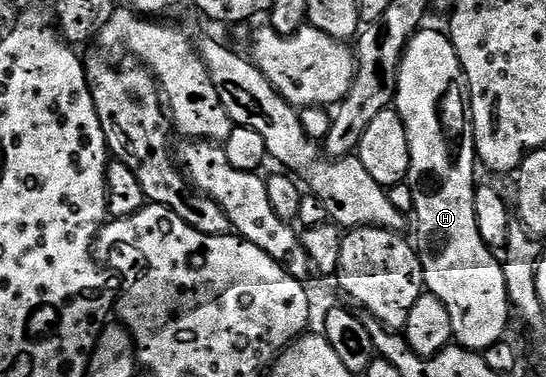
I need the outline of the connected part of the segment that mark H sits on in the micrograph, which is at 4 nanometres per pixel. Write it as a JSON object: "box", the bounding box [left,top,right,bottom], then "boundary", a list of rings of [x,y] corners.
{"box":[393,29,512,352],"boundary":[[[420,29],[411,37],[406,46],[406,52],[400,65],[398,74],[398,91],[394,95],[393,106],[396,108],[399,117],[404,121],[404,129],[408,133],[408,149],[410,150],[410,173],[408,182],[412,189],[412,201],[414,202],[413,222],[418,222],[418,235],[422,238],[422,247],[420,246],[420,258],[422,261],[422,282],[425,290],[429,294],[440,297],[444,301],[444,309],[448,309],[448,317],[452,317],[453,342],[457,346],[468,349],[469,351],[483,352],[487,351],[492,345],[503,342],[507,338],[506,326],[512,319],[512,308],[510,306],[510,294],[508,285],[504,285],[504,269],[502,268],[502,259],[499,258],[491,247],[484,245],[480,237],[480,229],[476,229],[476,201],[474,200],[474,163],[476,167],[476,152],[474,149],[474,125],[470,122],[470,87],[466,84],[464,69],[460,65],[460,57],[456,57],[456,49],[452,45],[449,34],[438,31],[426,31]]]}

